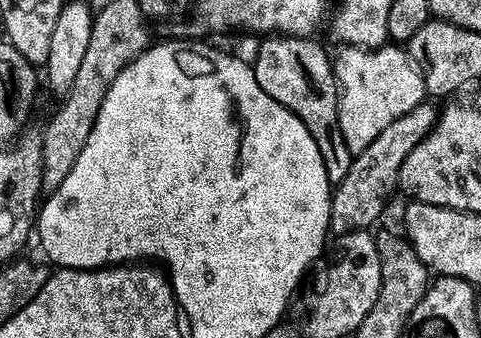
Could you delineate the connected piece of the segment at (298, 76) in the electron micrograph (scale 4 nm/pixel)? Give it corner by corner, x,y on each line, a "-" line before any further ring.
265,36
260,39
257,59
252,59
252,78
259,80
259,88
271,100
283,104
290,115
298,118
311,132
311,140
323,156
323,168
327,168
330,183
336,184
347,176
354,160
354,154
343,140
343,132
337,123
337,78
333,74
333,59
330,51
325,51
309,36

